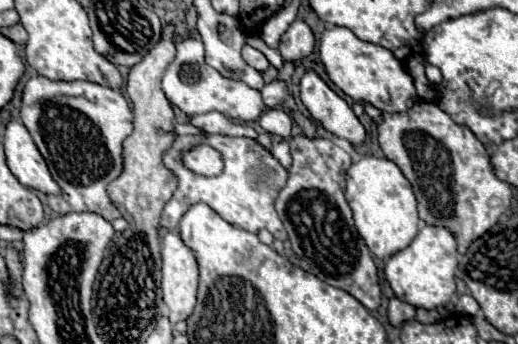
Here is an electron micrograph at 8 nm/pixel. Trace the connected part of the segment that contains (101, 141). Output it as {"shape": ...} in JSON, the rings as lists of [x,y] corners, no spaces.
{"shape":[[[33,76],[23,86],[21,120],[61,188],[61,196],[47,196],[51,210],[57,214],[95,212],[109,222],[121,218],[105,190],[123,170],[121,144],[133,132],[133,112],[119,90],[93,82],[53,82]]]}

